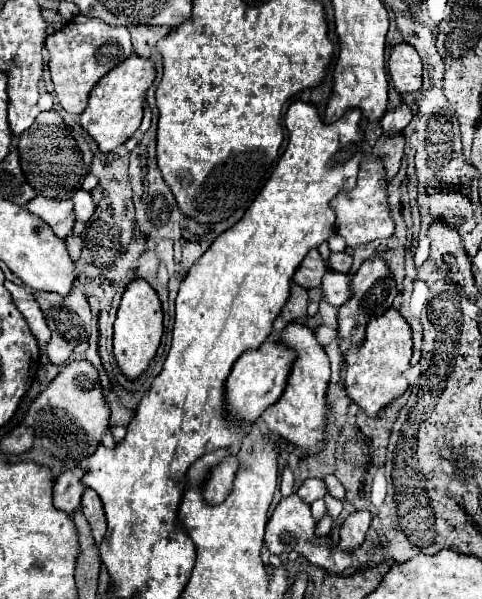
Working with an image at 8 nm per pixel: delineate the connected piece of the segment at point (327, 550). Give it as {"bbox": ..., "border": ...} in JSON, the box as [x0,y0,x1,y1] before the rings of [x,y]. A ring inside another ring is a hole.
{"bbox":[265,495,385,575],"border":[[[289,495],[285,499],[279,501],[279,505],[275,507],[267,529],[265,529],[265,541],[269,547],[269,553],[289,553],[289,551],[297,551],[299,555],[303,555],[307,561],[311,561],[315,567],[325,569],[327,573],[339,575],[345,573],[347,569],[355,571],[355,569],[369,569],[375,565],[385,563],[385,547],[383,545],[373,545],[371,549],[365,549],[365,545],[359,545],[355,549],[345,549],[339,543],[335,543],[329,535],[317,537],[315,533],[317,529],[317,519],[311,513],[311,505],[305,503],[299,495]]]}

